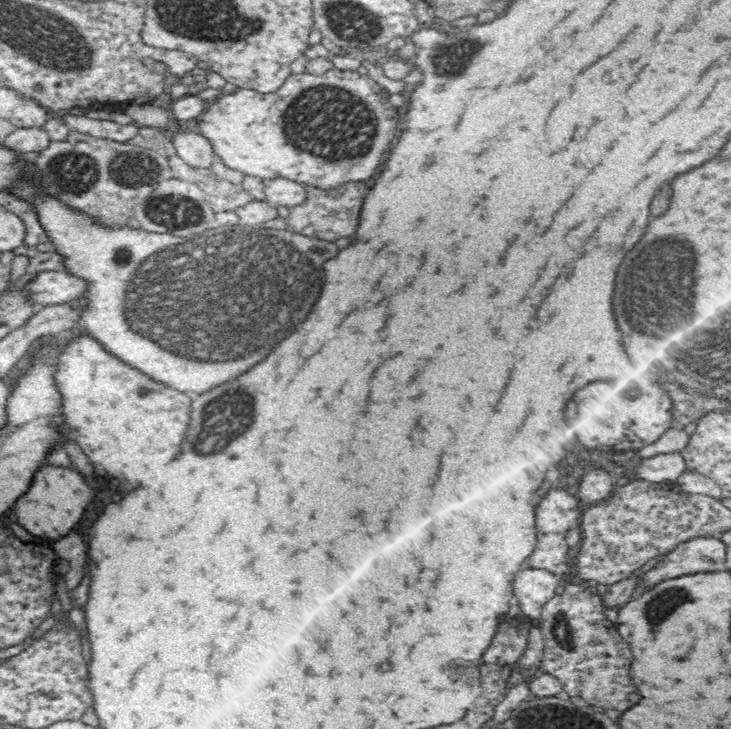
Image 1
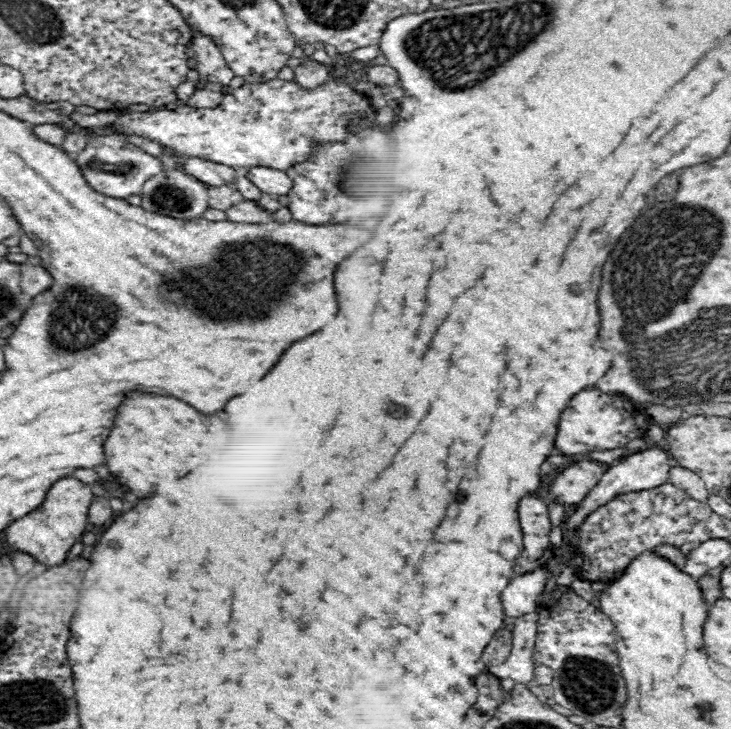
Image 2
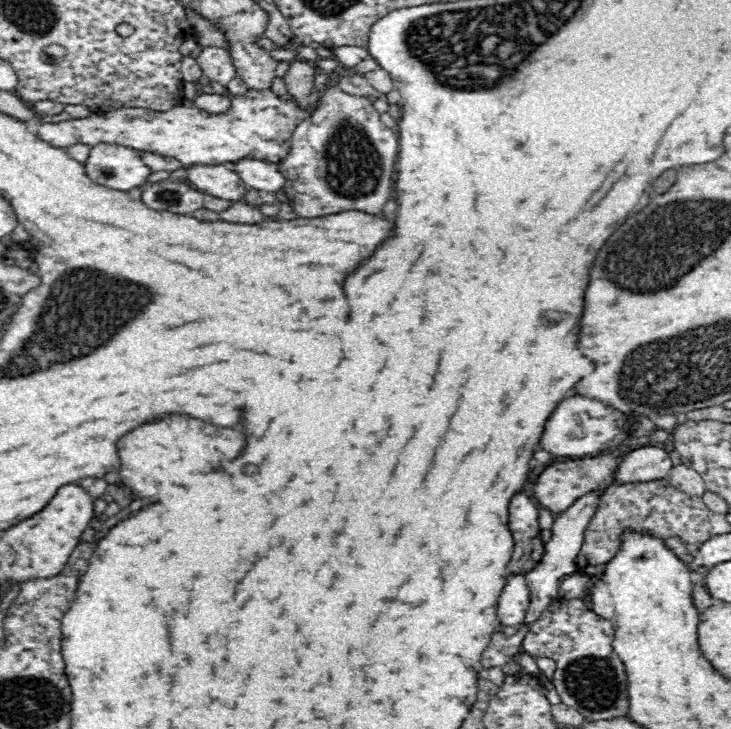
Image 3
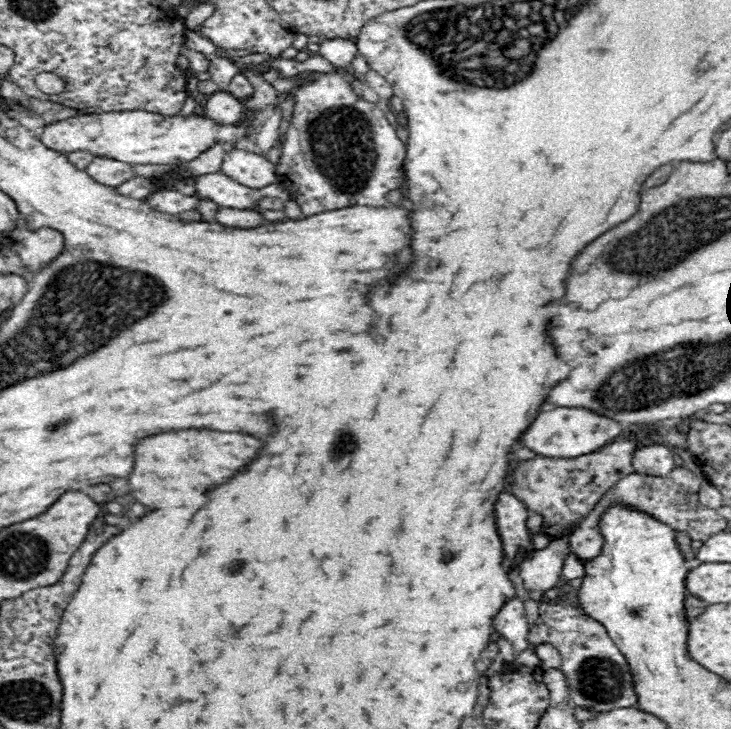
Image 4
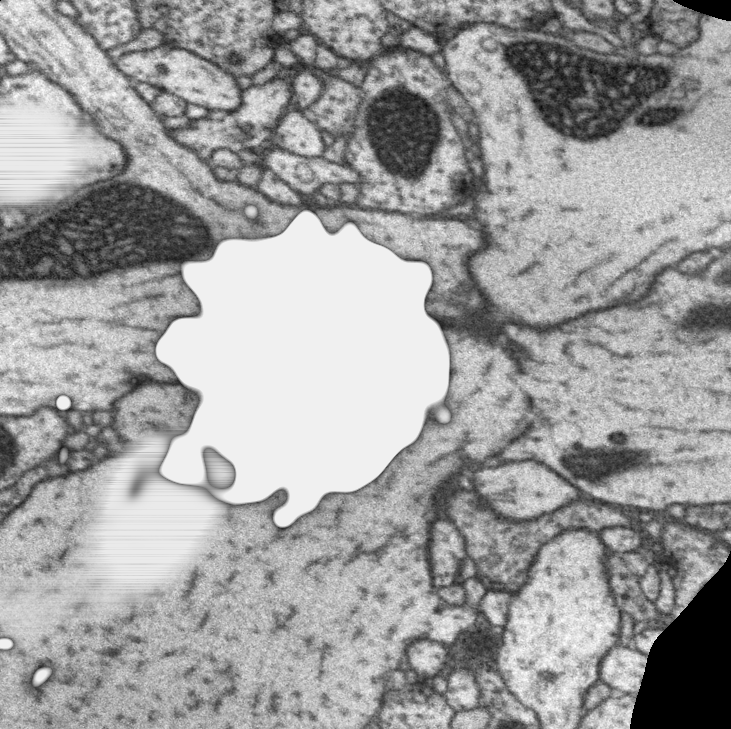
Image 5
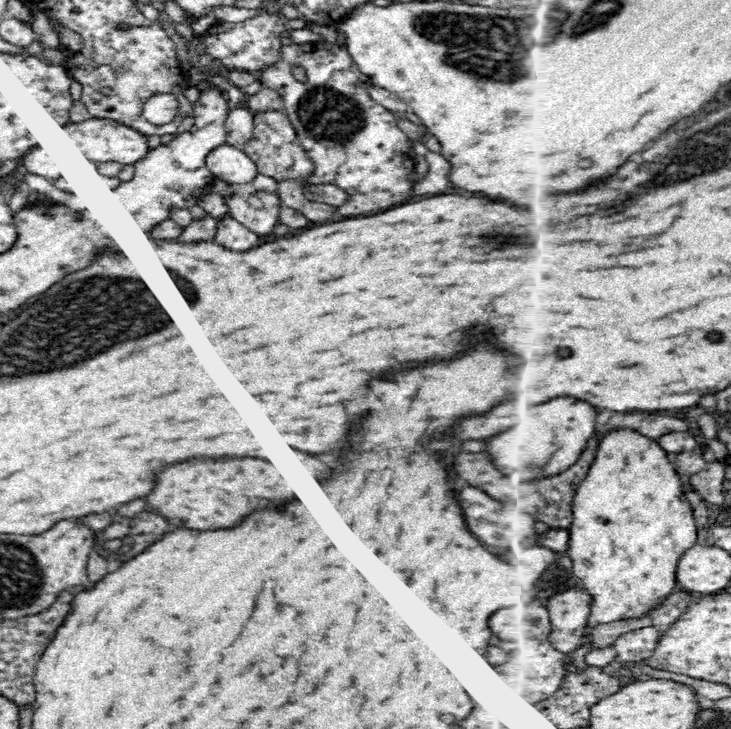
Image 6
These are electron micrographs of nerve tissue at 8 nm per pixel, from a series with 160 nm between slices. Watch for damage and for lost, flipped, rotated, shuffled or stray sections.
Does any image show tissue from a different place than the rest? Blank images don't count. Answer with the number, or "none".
none

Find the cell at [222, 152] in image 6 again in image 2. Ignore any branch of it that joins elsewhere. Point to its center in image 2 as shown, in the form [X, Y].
[269, 180]

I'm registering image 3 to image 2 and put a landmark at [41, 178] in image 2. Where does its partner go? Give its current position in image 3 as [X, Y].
[41, 178]

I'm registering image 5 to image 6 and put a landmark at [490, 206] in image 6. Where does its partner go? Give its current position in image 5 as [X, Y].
[520, 247]

